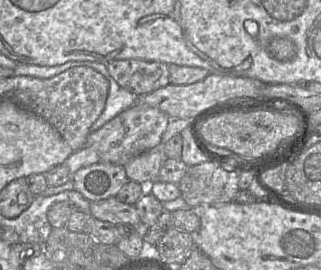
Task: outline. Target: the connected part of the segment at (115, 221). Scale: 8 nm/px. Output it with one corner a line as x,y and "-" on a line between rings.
116,196
90,202
89,214
113,225
129,224
142,227
142,222
134,205
121,202

